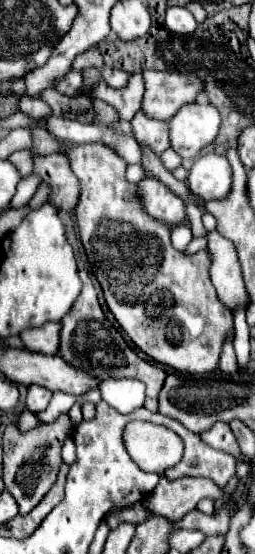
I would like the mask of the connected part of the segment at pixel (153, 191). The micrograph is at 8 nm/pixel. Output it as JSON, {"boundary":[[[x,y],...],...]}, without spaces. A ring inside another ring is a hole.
{"boundary":[[[144,178],[138,182],[138,194],[140,206],[150,218],[164,222],[168,226],[176,226],[184,220],[184,200],[178,198],[162,182]]]}

